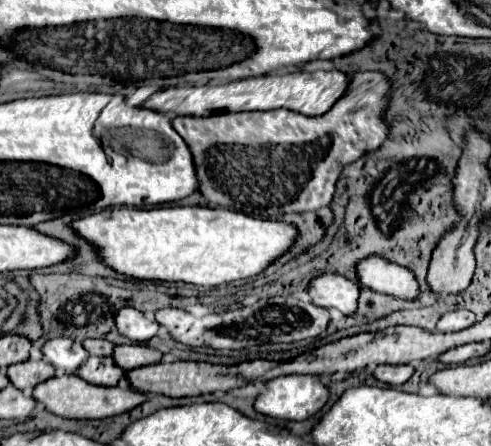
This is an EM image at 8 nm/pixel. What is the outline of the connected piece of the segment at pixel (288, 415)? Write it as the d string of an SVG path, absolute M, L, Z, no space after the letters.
M293 374L293 376L279 376L267 382L267 392L259 394L255 400L255 410L283 420L307 420L315 416L325 404L329 402L329 388L319 380L319 376L311 374Z

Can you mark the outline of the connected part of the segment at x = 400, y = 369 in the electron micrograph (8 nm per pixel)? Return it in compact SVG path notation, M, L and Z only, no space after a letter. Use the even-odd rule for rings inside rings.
M383 364L383 366L377 366L373 376L379 380L379 382L385 382L385 384L391 384L391 386L399 386L399 384L405 384L411 374L413 374L413 366L411 364L403 364L403 366L389 366L389 364Z

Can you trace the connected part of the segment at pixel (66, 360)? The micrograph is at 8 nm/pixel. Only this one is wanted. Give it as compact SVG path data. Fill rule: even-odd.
M51 338L41 348L43 358L59 370L65 370L67 374L75 374L75 370L83 364L83 360L89 356L81 342L71 338Z

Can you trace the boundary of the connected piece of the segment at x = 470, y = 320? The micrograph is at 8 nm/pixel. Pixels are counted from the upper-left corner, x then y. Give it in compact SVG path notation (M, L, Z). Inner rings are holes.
M455 310L445 314L439 322L437 322L437 332L459 332L465 330L469 326L475 324L475 314L469 310Z

